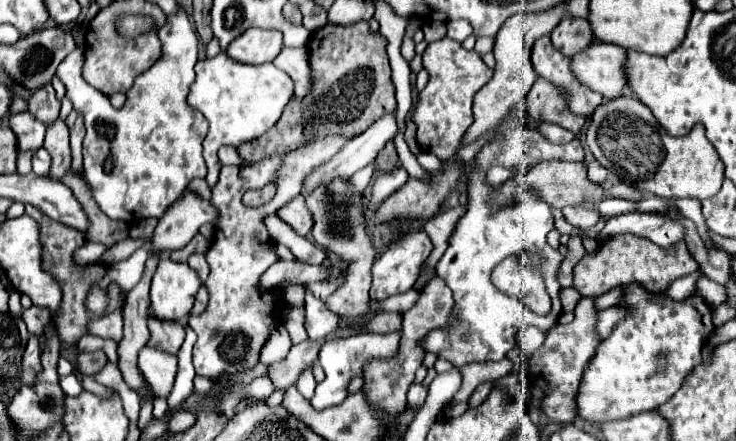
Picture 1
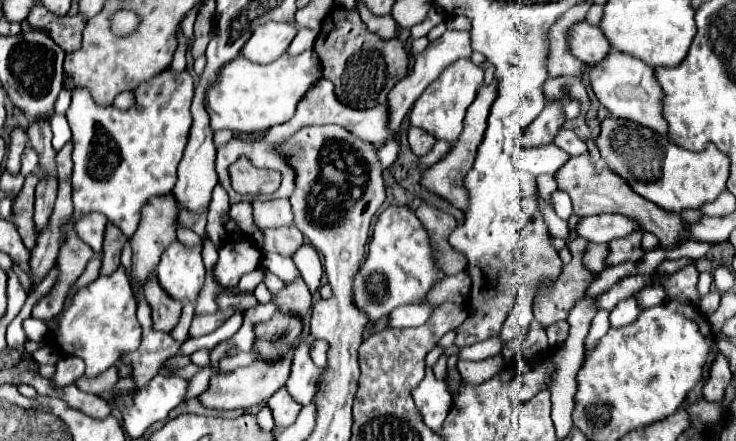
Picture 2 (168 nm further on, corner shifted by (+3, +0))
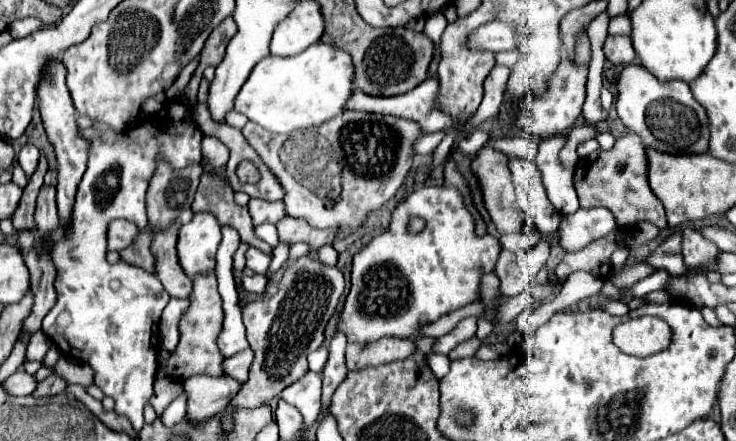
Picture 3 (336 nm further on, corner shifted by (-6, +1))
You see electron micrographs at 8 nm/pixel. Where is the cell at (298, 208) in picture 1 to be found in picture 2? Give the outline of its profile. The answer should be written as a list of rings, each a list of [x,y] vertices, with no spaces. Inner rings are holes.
[[[268,199],[268,201],[252,201],[252,217],[256,227],[284,227],[292,225],[292,207],[288,199]]]

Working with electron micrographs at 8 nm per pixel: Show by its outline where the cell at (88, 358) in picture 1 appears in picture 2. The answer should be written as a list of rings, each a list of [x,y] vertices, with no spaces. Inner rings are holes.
[[[62,355],[56,363],[56,373],[52,377],[52,385],[56,389],[66,387],[70,383],[74,383],[74,379],[78,379],[80,375],[84,375],[84,363],[78,357],[70,357],[70,355]]]

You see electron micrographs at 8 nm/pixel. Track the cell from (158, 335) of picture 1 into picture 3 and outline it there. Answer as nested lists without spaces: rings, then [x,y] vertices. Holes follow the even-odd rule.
[[[179,222],[171,226],[171,230],[157,234],[151,244],[151,254],[155,258],[155,270],[159,282],[165,286],[165,292],[173,298],[189,298],[193,290],[193,282],[183,274],[179,260],[175,258],[175,242],[179,232]]]

